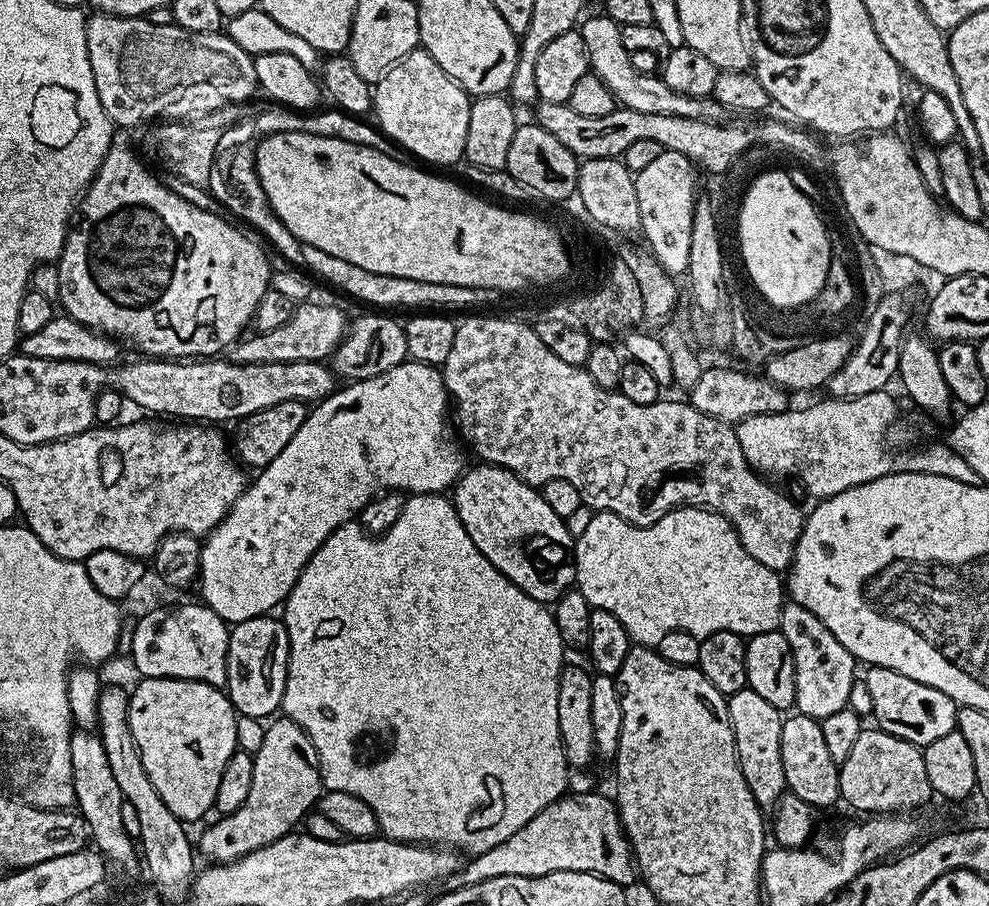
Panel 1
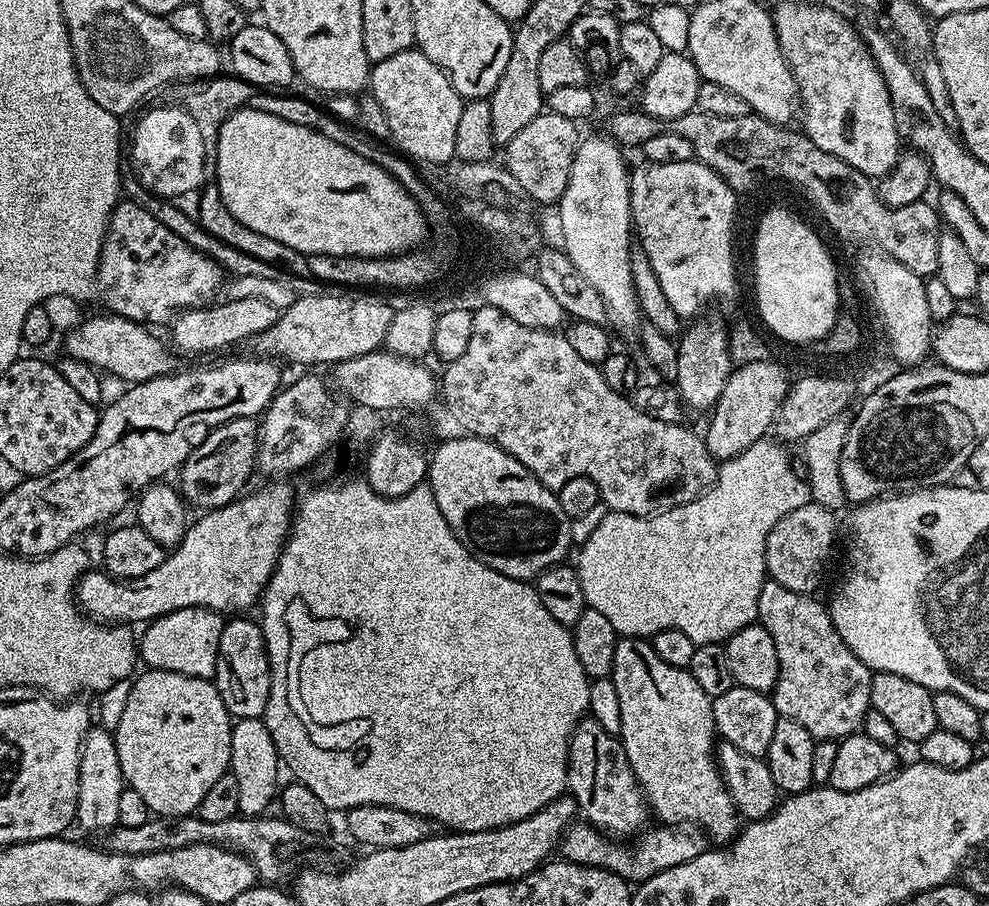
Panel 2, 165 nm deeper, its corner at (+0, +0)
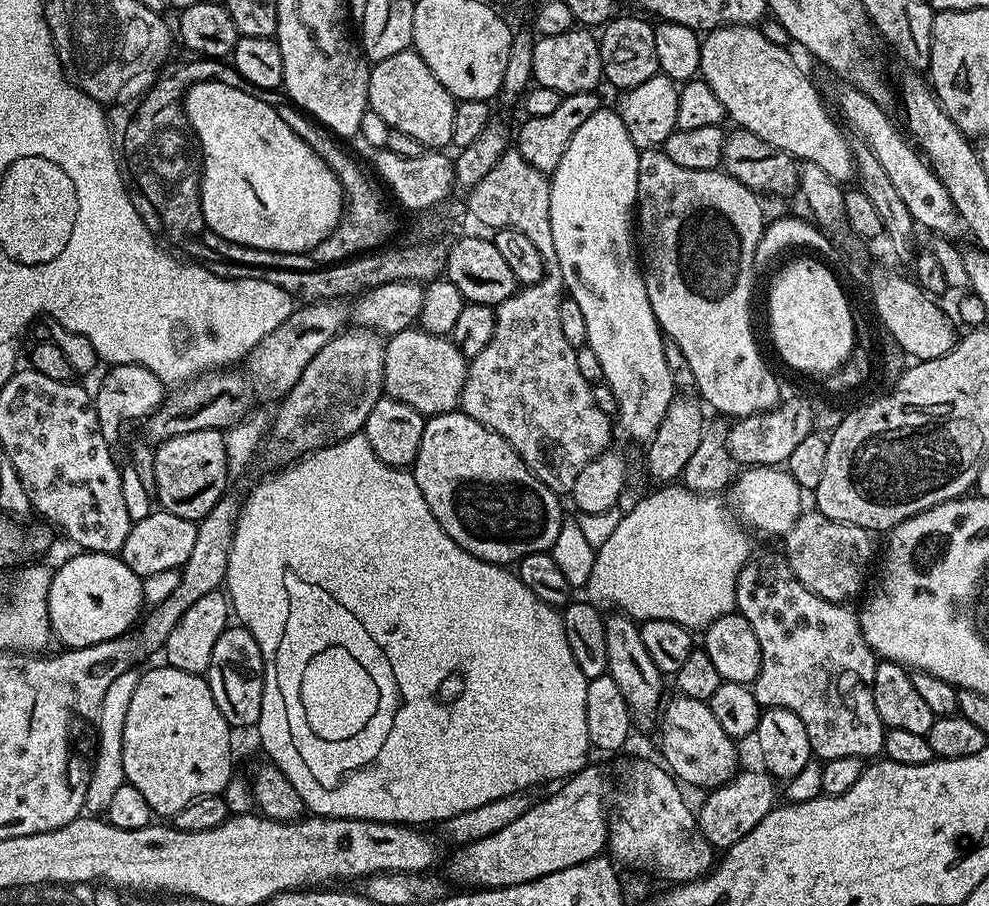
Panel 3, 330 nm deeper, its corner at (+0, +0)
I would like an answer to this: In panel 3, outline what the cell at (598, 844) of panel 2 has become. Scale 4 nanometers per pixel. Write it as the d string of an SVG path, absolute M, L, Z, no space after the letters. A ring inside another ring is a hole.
M737 771L735 777L719 788L711 789L704 800L704 805L698 808L698 827L704 837L717 850L727 850L734 842L742 842L778 800L778 784L767 771L744 772ZM777 796L777 800L776 800Z

